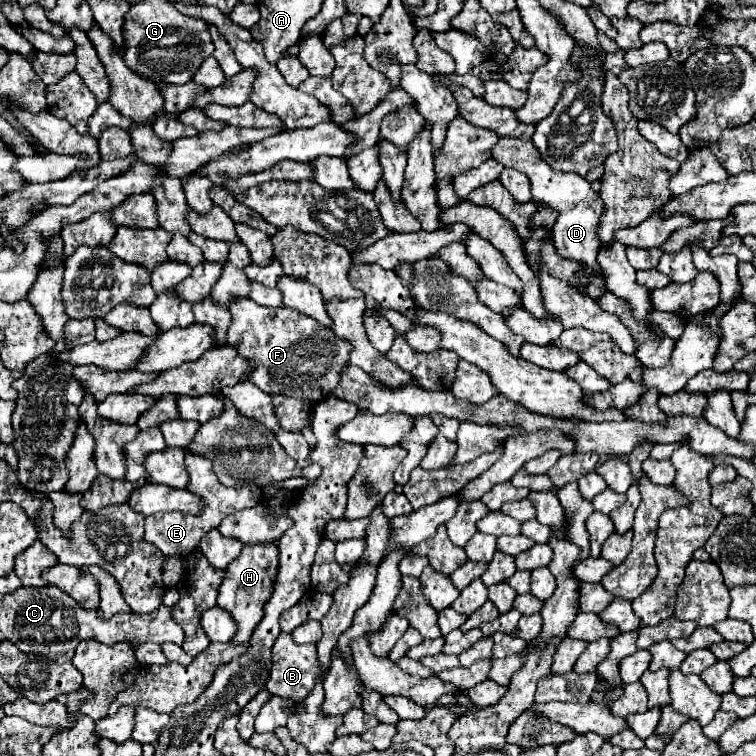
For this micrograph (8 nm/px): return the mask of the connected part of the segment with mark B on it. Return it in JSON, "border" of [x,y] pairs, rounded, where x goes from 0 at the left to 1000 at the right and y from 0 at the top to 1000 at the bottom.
{"border":[[[372,837],[361,853],[361,880],[353,901],[353,911],[361,919],[401,927],[414,911],[414,903],[425,896],[417,853],[393,853],[382,837]]]}

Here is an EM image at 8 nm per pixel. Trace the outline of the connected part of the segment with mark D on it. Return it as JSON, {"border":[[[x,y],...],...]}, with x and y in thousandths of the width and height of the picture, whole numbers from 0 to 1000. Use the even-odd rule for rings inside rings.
{"border":[[[660,181],[660,187],[652,194],[652,210],[660,213],[665,221],[676,221],[676,224],[694,229],[702,239],[705,263],[724,269],[726,274],[739,279],[739,287],[729,306],[731,324],[742,340],[769,348],[769,356],[763,361],[766,382],[774,382],[776,377],[782,377],[795,358],[790,348],[790,335],[792,335],[790,303],[792,303],[792,292],[798,284],[798,266],[792,255],[782,250],[779,239],[774,239],[771,234],[761,229],[737,229],[726,224],[726,218],[713,208],[713,200],[708,197],[702,187],[692,187],[681,181]],[[776,356],[784,356],[784,358],[776,358]]]}

